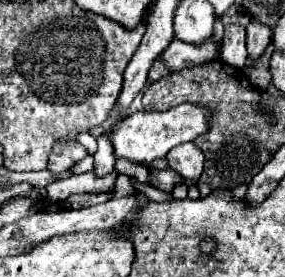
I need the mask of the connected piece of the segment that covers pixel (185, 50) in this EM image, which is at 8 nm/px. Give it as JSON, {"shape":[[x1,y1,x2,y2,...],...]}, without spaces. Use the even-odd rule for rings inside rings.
{"shape":[[213,37,207,43,203,43,203,47,191,47,191,43,173,39,169,47,159,55,159,61,169,71,181,71,185,67,193,67,197,63,207,63,215,59,219,59,219,53,217,53,217,43]]}

